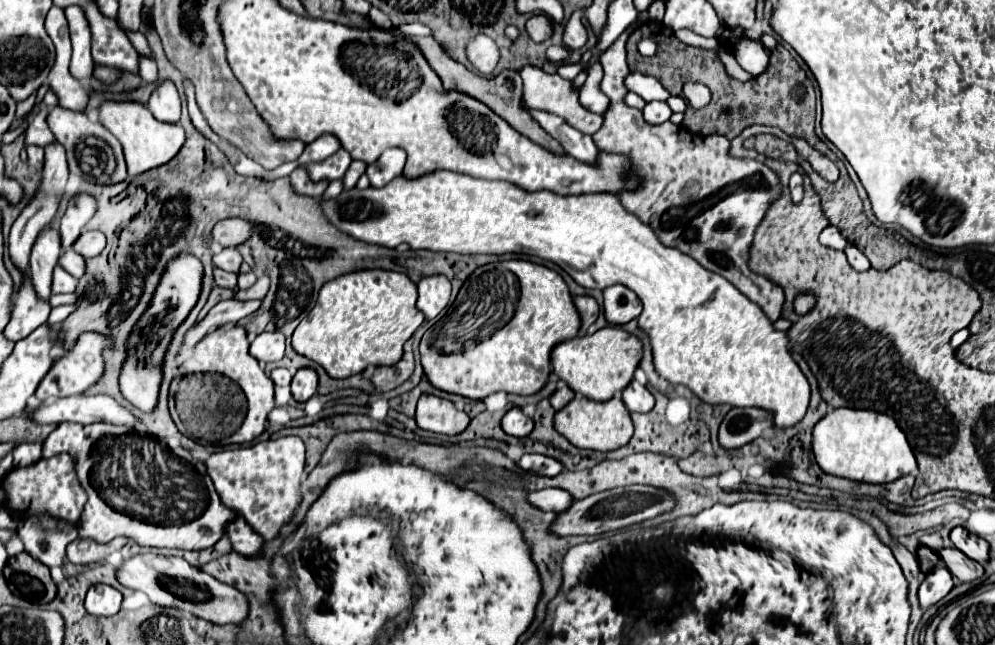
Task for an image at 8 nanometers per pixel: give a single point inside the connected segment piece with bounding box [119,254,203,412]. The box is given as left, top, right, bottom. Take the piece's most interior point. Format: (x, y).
(180, 286)

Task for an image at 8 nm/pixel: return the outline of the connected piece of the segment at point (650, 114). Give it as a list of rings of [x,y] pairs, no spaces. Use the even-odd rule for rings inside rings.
[[[647,102],[647,106],[643,108],[643,116],[649,124],[663,124],[669,120],[671,114],[673,112],[667,102]]]

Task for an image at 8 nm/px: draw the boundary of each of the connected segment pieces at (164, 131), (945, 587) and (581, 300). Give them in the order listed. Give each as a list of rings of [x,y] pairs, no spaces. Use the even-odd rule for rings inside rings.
[[[135,100],[103,102],[99,106],[99,122],[121,142],[129,176],[137,176],[145,170],[151,170],[155,166],[169,162],[185,142],[185,132],[179,124],[159,122],[147,110],[147,104],[141,104],[141,102],[135,102]]]
[[[935,568],[927,574],[927,578],[923,580],[923,584],[919,586],[919,604],[923,610],[927,610],[929,606],[937,604],[939,600],[943,600],[953,588],[953,578],[949,574],[947,568]]]
[[[575,296],[573,300],[575,300],[575,306],[577,306],[579,314],[581,314],[581,330],[579,332],[585,334],[587,328],[597,320],[599,306],[597,306],[595,298],[591,298],[591,296]]]

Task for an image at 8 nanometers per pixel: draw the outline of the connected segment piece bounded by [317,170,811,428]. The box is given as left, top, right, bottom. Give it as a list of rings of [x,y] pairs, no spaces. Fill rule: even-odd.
[[[433,170],[431,174],[423,174],[419,178],[407,178],[405,174],[399,174],[397,178],[393,178],[387,186],[383,188],[373,188],[367,186],[365,190],[359,190],[357,186],[351,190],[343,190],[337,198],[329,198],[325,200],[323,196],[317,198],[325,218],[337,228],[343,230],[345,234],[367,242],[367,244],[379,244],[379,246],[389,246],[389,248],[397,248],[399,244],[407,242],[413,250],[425,248],[425,250],[435,250],[435,252],[459,252],[459,254],[505,254],[505,252],[519,252],[519,254],[535,254],[539,258],[557,262],[567,274],[573,276],[573,280],[585,288],[597,288],[604,290],[615,284],[625,284],[627,288],[635,290],[635,294],[641,298],[643,302],[643,312],[639,316],[639,326],[651,326],[647,330],[649,342],[651,342],[651,352],[653,352],[653,364],[655,370],[661,378],[665,378],[671,384],[683,384],[687,386],[695,396],[699,396],[703,402],[707,404],[731,404],[737,408],[761,408],[761,410],[771,410],[773,414],[773,422],[777,428],[791,428],[795,426],[795,422],[801,422],[801,418],[805,418],[807,408],[809,408],[809,400],[811,400],[811,386],[805,378],[805,374],[801,372],[801,368],[797,366],[797,362],[793,360],[792,353],[788,348],[789,338],[785,331],[775,330],[771,320],[767,318],[767,314],[763,314],[763,310],[759,310],[759,306],[755,306],[751,300],[747,300],[747,296],[739,294],[739,290],[735,290],[723,276],[713,274],[709,270],[705,270],[703,266],[699,266],[691,256],[675,250],[675,248],[667,248],[659,242],[659,238],[655,236],[653,228],[647,226],[645,222],[641,222],[635,214],[627,212],[619,198],[615,194],[579,194],[579,196],[561,196],[549,190],[539,190],[539,192],[527,192],[511,182],[503,182],[503,180],[479,180],[479,178],[471,178],[467,174],[459,174],[459,172],[451,172],[451,170]]]

